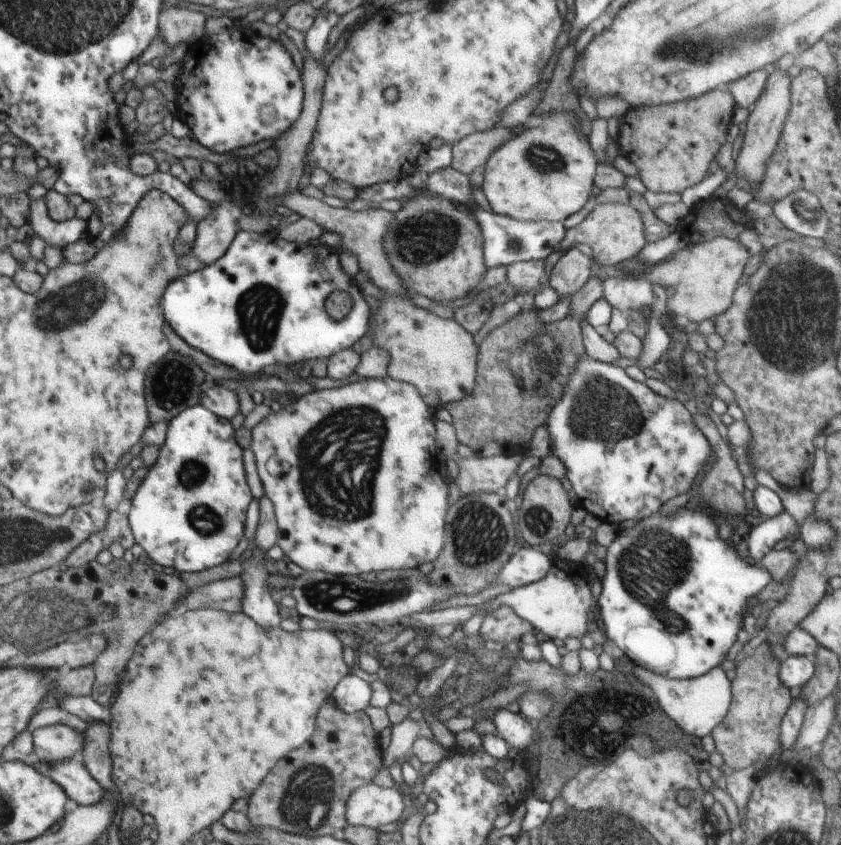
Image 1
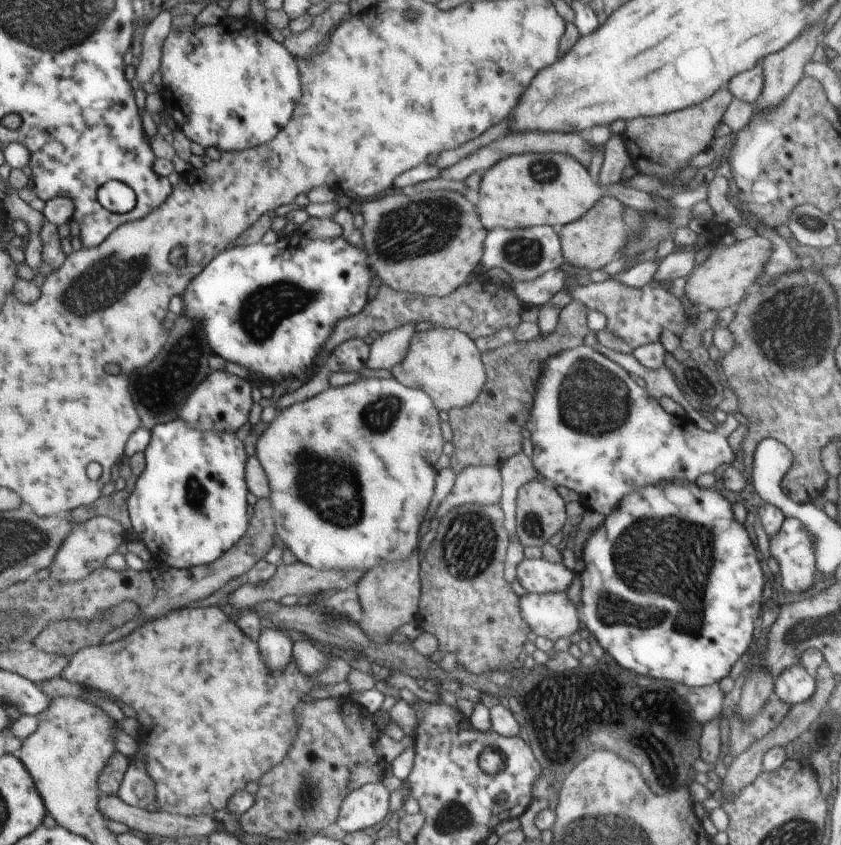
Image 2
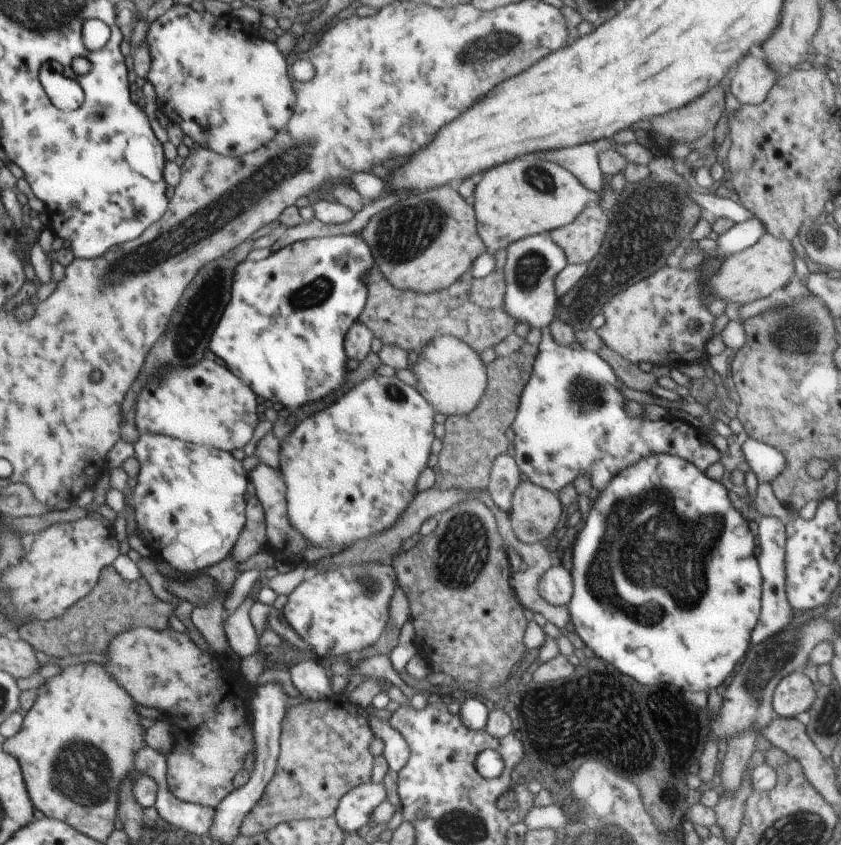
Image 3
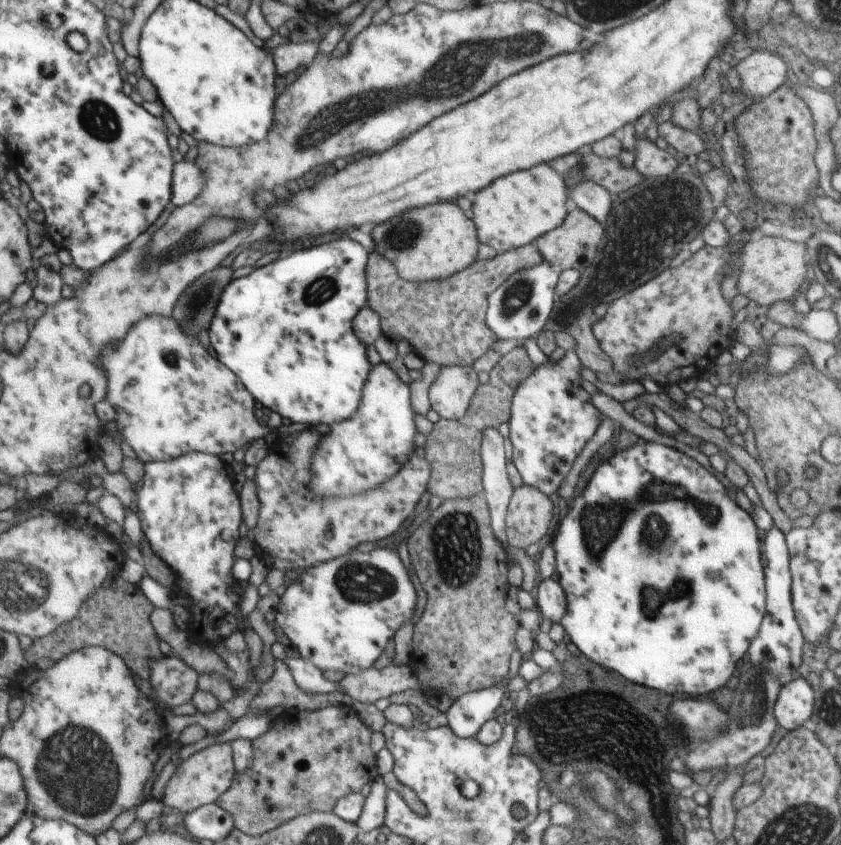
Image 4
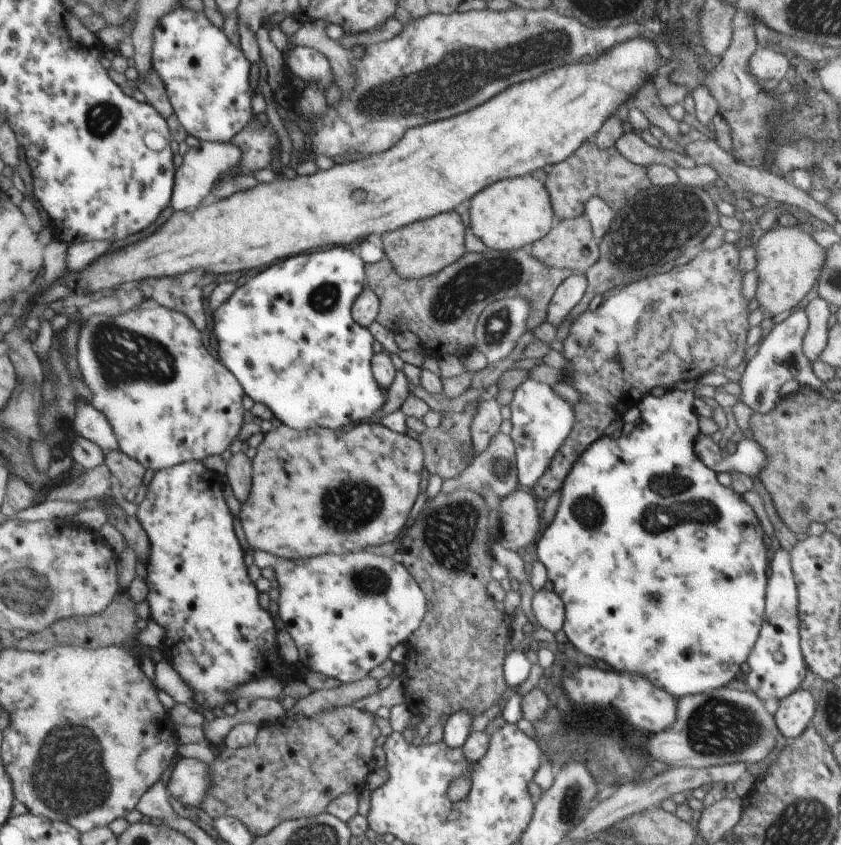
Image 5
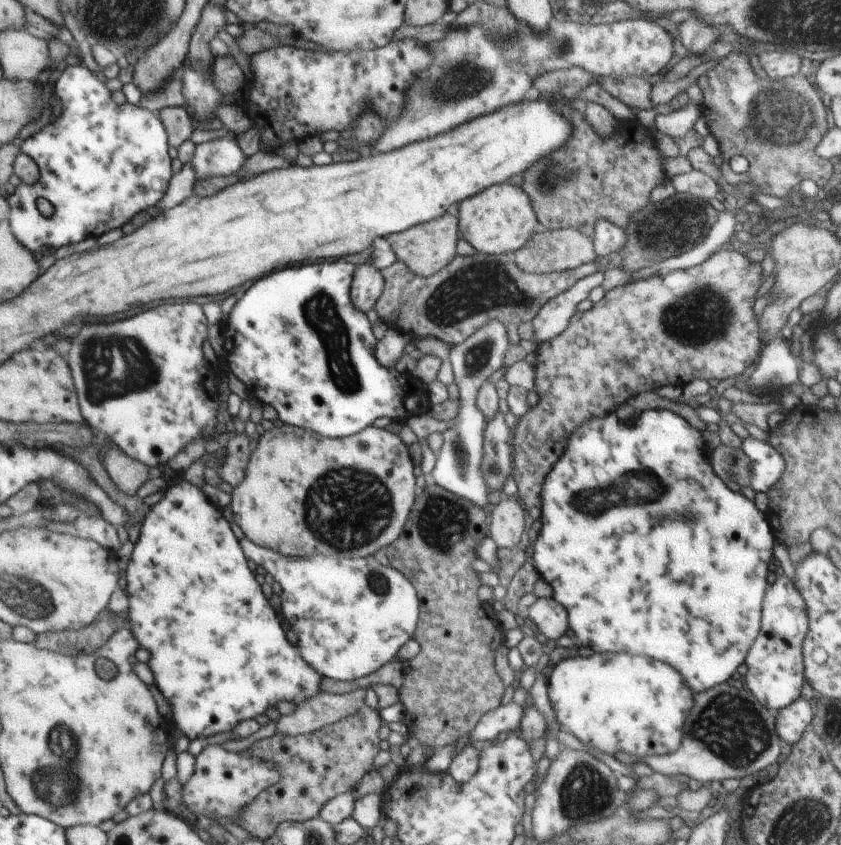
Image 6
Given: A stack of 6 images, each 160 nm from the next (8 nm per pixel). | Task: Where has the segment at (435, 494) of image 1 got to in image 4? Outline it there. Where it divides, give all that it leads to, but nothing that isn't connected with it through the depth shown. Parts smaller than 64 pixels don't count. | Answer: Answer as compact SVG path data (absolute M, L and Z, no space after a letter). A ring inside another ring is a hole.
M384 362L369 372L359 409L348 420L334 423L332 432L322 440L312 460L310 488L318 496L360 494L379 487L415 453L417 430L409 386Z

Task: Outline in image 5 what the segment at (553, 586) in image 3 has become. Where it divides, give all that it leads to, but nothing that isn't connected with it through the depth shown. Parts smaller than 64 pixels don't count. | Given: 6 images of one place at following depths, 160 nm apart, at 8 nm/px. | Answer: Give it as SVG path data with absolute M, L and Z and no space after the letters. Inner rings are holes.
M545 588L535 592L532 610L541 628L553 633L563 630L565 622L564 602L554 592Z

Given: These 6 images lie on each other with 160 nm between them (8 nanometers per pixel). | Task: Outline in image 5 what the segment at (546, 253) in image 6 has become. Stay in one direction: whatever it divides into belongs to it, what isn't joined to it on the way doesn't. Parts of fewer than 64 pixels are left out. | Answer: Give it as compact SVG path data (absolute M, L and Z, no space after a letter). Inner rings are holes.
M584 215L578 218L562 219L544 238L536 240L530 250L538 262L550 268L568 269L582 274L593 267L600 257L599 241L594 237L592 226Z

